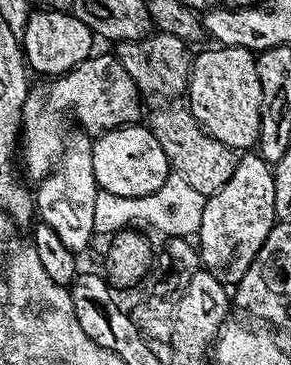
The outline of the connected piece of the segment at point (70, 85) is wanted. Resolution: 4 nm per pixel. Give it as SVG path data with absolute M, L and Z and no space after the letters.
M90 55L78 68L71 69L64 76L50 79L32 89L25 104L23 131L19 145L19 160L23 172L30 181L40 182L49 175L55 161L63 151L61 136L61 115L73 112L80 127L89 134L109 132L112 128L122 128L124 124L135 124L142 119L142 93L138 92L131 74L123 70L116 55Z

